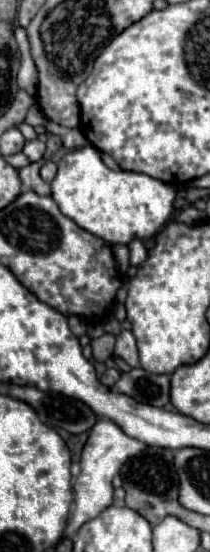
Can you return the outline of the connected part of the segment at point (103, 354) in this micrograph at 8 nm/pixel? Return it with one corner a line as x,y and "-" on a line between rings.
103,334
101,338
97,338
97,340
91,342
91,348
93,348
93,356
103,362
103,360
107,360
113,354
115,336
113,334

